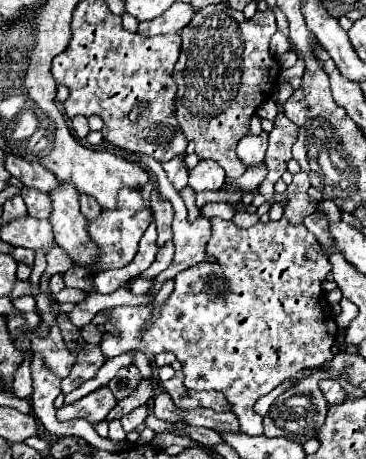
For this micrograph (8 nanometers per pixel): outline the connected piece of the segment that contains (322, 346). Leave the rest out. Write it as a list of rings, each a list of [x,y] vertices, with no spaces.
[[[213,217],[207,259],[175,275],[175,289],[167,299],[159,319],[149,325],[151,307],[113,307],[97,313],[107,315],[119,331],[117,335],[103,335],[101,349],[107,357],[137,349],[145,353],[147,359],[153,359],[163,351],[173,351],[183,363],[185,387],[193,391],[215,389],[223,393],[233,405],[233,413],[239,417],[241,431],[247,435],[263,435],[263,417],[253,411],[255,401],[271,393],[279,383],[293,377],[301,369],[321,367],[333,359],[331,347],[339,327],[321,287],[329,271],[331,265],[321,245],[303,225],[291,225],[283,217],[279,221],[259,221],[249,229],[239,229],[233,221]]]

